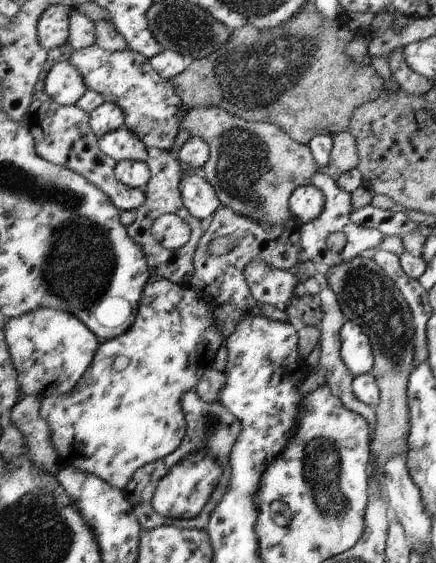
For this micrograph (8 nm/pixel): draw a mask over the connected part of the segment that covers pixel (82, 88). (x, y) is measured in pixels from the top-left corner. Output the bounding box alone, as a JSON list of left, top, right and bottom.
[45,59,90,106]

